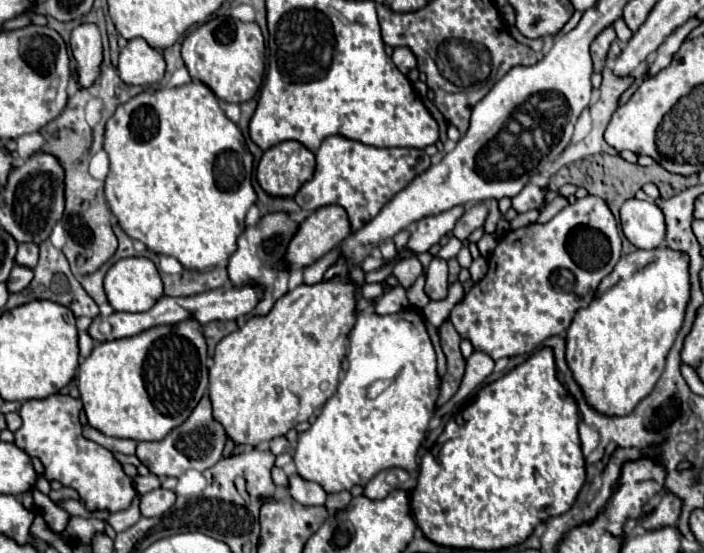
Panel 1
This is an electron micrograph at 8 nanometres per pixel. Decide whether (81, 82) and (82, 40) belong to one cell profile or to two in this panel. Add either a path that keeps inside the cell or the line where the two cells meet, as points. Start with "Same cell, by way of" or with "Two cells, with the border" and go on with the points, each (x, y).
Same cell, by way of (82, 61)

